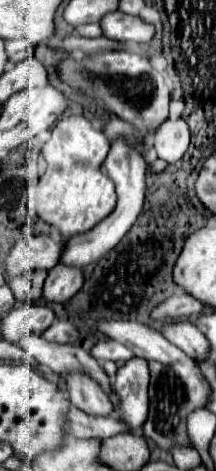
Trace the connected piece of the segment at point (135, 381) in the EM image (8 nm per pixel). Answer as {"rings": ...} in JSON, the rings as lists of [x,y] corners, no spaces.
{"rings":[[[138,356],[120,366],[114,376],[114,392],[120,398],[120,406],[114,408],[114,414],[126,420],[134,430],[138,430],[148,416],[148,384],[150,370],[146,360]]]}

